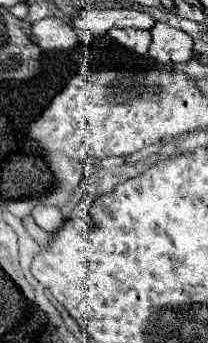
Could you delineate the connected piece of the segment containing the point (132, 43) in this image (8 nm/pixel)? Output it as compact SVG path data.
M112 28L108 32L118 44L126 46L128 50L136 54L146 54L150 46L150 30L138 30L138 28Z

